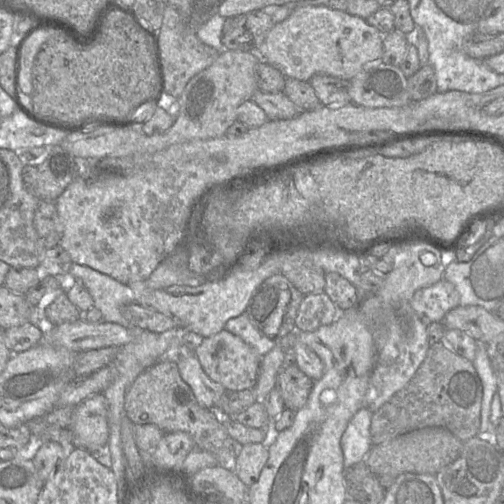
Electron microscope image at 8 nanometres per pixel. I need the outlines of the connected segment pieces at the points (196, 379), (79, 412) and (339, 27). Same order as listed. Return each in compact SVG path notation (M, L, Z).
M195 353L181 358L178 361L178 369L181 378L190 386L199 404L207 409L217 411L217 403L227 390L221 384L210 379Z
M98 394L77 405L69 429L75 448L94 453L106 446L109 429L105 397Z
M328 5L305 6L294 9L282 22L275 23L269 31L262 49L261 59L278 69L286 78L309 81L314 75L322 74L351 80L364 66L381 60L384 35L365 19L330 8Z

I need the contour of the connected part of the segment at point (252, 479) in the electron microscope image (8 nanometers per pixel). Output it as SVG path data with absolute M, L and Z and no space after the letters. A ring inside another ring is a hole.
M262 443L244 445L236 460L237 477L248 487L254 485L259 480L268 458L268 446Z

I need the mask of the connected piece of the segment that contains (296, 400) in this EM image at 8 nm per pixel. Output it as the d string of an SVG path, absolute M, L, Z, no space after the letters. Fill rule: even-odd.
M297 365L283 368L277 377L284 406L295 413L303 408L314 385L314 380L303 373Z

